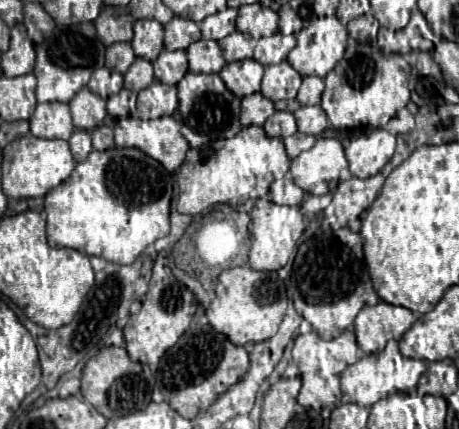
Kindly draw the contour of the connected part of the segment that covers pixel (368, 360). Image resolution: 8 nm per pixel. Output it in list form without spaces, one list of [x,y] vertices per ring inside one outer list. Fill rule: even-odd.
[[[390,341],[380,353],[364,355],[358,363],[350,365],[340,379],[342,385],[342,399],[339,405],[346,403],[356,403],[360,407],[370,407],[384,395],[394,395],[396,393],[417,394],[417,384],[420,375],[426,371],[426,365],[416,359],[402,357],[398,351],[398,341]]]

